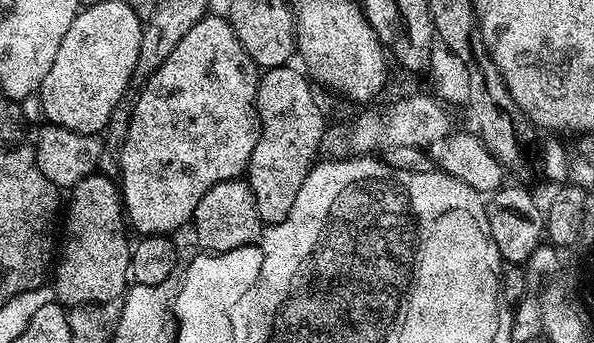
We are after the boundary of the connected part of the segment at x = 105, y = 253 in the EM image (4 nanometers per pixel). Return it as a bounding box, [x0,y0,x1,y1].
[53,174,133,306]

